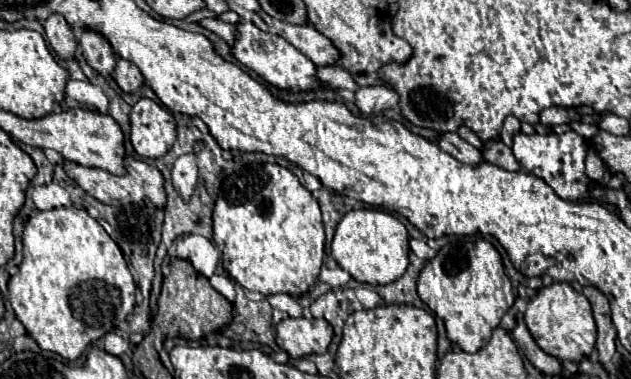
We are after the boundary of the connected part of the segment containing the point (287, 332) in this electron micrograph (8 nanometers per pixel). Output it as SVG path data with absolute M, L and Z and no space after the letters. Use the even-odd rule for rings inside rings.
M284 318L276 326L276 342L284 352L290 354L290 358L324 354L330 340L332 326L324 318Z

